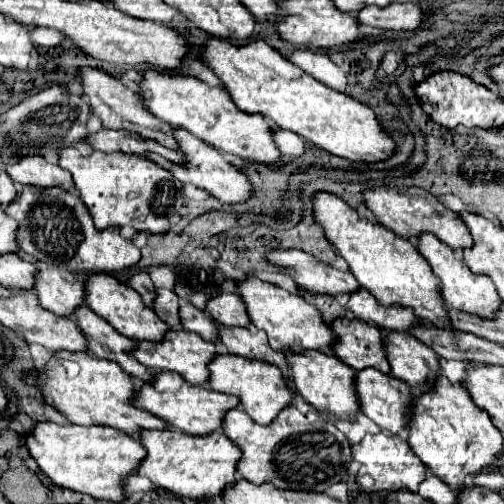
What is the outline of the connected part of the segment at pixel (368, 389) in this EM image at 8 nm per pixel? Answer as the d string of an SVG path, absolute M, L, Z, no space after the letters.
M364 368L354 378L354 390L356 390L358 402L360 402L362 414L366 414L370 420L374 420L384 432L398 434L402 428L406 428L406 416L408 416L408 408L412 404L412 392L404 380L394 378L392 374L378 372L374 368Z

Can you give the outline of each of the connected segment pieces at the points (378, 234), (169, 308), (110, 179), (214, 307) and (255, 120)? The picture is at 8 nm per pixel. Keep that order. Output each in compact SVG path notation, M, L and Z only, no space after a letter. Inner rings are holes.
M316 192L310 202L314 222L322 228L326 240L336 248L336 252L348 262L350 272L362 288L372 292L378 300L382 300L382 304L410 306L420 320L436 328L450 326L444 300L442 296L438 296L438 280L434 280L430 266L410 240L396 236L382 224L360 218L354 208L350 208L342 198L330 192Z
M162 288L158 290L158 300L154 304L154 312L158 314L158 318L166 324L170 324L170 328L178 328L180 322L180 310L178 310L178 294L174 290Z
M62 146L58 150L58 166L72 174L74 188L82 202L88 206L94 224L100 230L128 224L138 232L156 232L156 220L164 220L156 214L156 196L176 196L174 178L170 172L144 156L122 152L106 154L98 150L84 156L74 146Z
M218 292L206 302L204 312L224 326L244 326L244 328L250 326L250 318L246 316L246 306L242 304L242 300L238 300L236 294Z
M144 70L142 78L136 82L140 88L140 102L160 120L168 122L170 126L182 126L200 140L212 144L218 150L234 154L244 160L276 164L280 162L278 146L270 136L270 124L260 114L242 112L230 96L226 96L224 88L214 88L198 78L172 74L166 70ZM150 92L150 96L144 96Z

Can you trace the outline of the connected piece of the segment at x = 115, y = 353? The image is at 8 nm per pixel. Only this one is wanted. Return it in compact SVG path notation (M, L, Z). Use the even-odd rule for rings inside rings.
M84 306L74 308L68 318L74 320L76 326L82 330L92 356L112 360L120 364L120 368L124 368L124 372L128 372L130 376L136 376L140 380L150 380L152 372L148 372L148 368L144 368L134 358L124 354L126 348L134 348L134 340L116 332L104 318L96 316L90 308Z

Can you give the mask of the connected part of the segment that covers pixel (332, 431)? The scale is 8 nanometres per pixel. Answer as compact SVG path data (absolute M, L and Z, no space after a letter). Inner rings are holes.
M294 406L284 408L268 426L254 424L246 412L232 408L224 414L222 430L242 452L236 466L240 478L252 484L270 482L276 488L324 492L346 476L352 462L348 438L326 416L316 412L300 414Z

